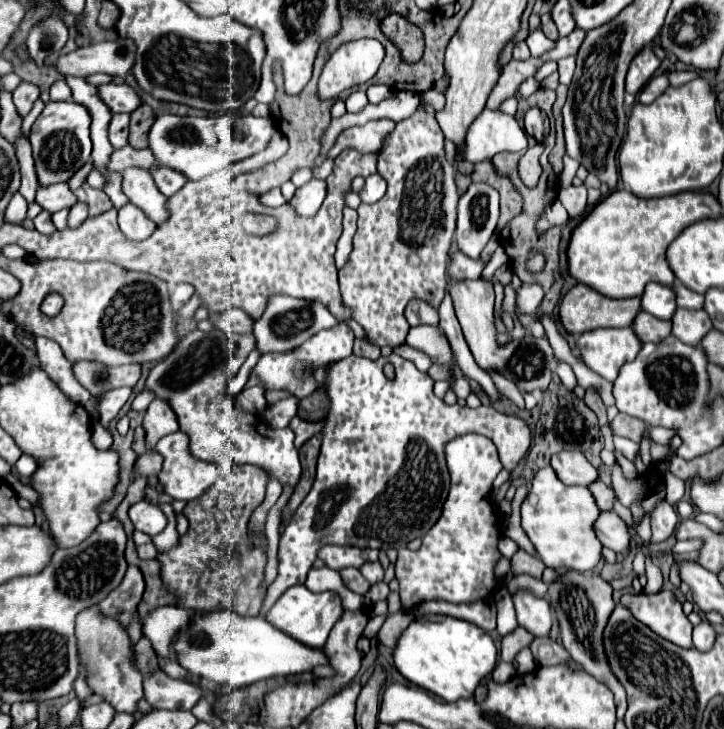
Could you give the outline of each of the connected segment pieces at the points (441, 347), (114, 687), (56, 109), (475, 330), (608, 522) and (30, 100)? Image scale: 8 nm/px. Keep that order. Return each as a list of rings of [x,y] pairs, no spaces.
[[[420,324],[410,328],[406,344],[416,350],[422,350],[426,356],[432,358],[434,364],[450,368],[450,378],[456,378],[458,364],[454,360],[454,354],[450,352],[450,342],[446,340],[446,334],[438,326]]]
[[[92,606],[86,612],[80,612],[76,618],[76,638],[78,638],[78,656],[80,656],[80,670],[82,666],[88,668],[88,682],[94,694],[104,696],[120,712],[134,712],[136,702],[144,696],[142,694],[142,674],[132,668],[130,664],[130,638],[122,630],[122,626],[98,614],[98,608]]]
[[[72,100],[68,102],[48,102],[38,120],[32,126],[30,134],[32,154],[36,160],[36,174],[42,186],[54,182],[66,182],[76,170],[80,170],[92,152],[90,140],[90,112]]]
[[[480,278],[456,282],[450,294],[454,298],[454,310],[476,364],[486,372],[492,372],[492,370],[500,372],[510,382],[514,382],[520,388],[520,392],[538,392],[538,390],[544,392],[552,380],[550,364],[554,364],[554,352],[548,336],[534,338],[532,334],[526,334],[518,342],[500,344],[498,332],[494,326],[494,290],[490,282],[484,282]]]
[[[614,510],[602,512],[594,524],[594,530],[606,548],[610,548],[614,552],[628,552],[630,550],[632,536],[628,532],[628,526]]]
[[[22,82],[22,84],[12,92],[12,96],[14,96],[14,104],[16,104],[16,108],[18,108],[18,114],[20,114],[20,116],[26,116],[26,114],[32,110],[34,102],[38,100],[40,90],[38,90],[38,86],[34,86],[34,84],[30,84],[30,82]]]

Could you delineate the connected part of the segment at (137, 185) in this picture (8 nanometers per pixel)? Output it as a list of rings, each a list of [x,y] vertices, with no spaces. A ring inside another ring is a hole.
[[[128,168],[124,170],[124,192],[132,204],[136,204],[152,222],[164,224],[170,218],[166,208],[166,196],[158,192],[148,170]]]

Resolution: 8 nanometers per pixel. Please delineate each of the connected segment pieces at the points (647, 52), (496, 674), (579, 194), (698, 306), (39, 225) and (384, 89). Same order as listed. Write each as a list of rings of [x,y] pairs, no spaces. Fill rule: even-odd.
[[[644,46],[630,64],[630,70],[626,76],[626,92],[636,96],[644,88],[644,84],[652,78],[652,74],[656,72],[658,66],[660,66],[660,60],[652,52],[652,48]]]
[[[499,661],[491,674],[491,678],[494,682],[502,684],[510,680],[514,676],[514,673],[513,663]]]
[[[582,184],[582,186],[570,186],[570,188],[560,190],[558,200],[568,210],[570,218],[580,220],[584,216],[584,210],[586,210],[586,186]]]
[[[686,286],[676,288],[676,300],[678,300],[680,308],[688,308],[688,310],[702,310],[704,308],[704,296],[688,290]]]
[[[42,210],[42,212],[34,218],[34,226],[36,226],[36,230],[42,232],[42,234],[50,234],[50,232],[56,230],[54,224],[52,224],[52,214],[50,214],[48,210]]]
[[[380,84],[380,86],[370,86],[366,94],[368,94],[370,104],[378,104],[378,102],[382,102],[382,100],[388,100],[388,98],[390,98],[390,96],[394,96],[396,92],[394,92],[390,86]]]

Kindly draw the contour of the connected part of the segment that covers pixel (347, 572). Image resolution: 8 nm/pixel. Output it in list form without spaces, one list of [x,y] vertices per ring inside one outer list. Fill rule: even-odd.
[[[342,568],[340,576],[342,576],[344,584],[356,594],[366,594],[370,590],[370,582],[366,578],[362,578],[358,568]]]

